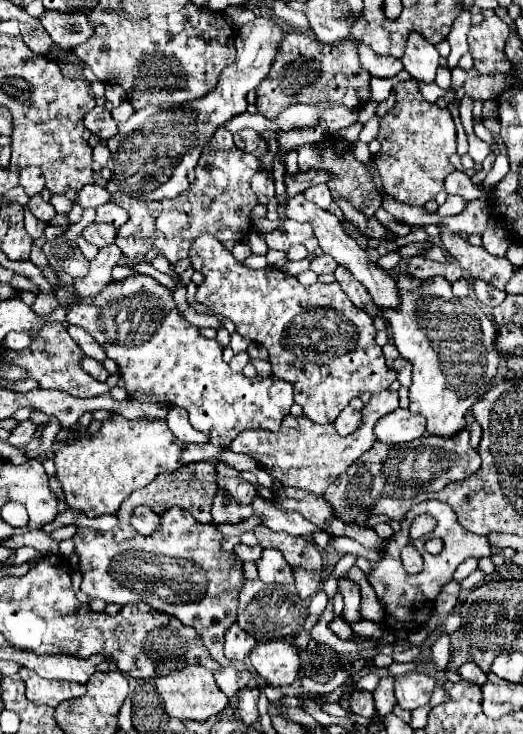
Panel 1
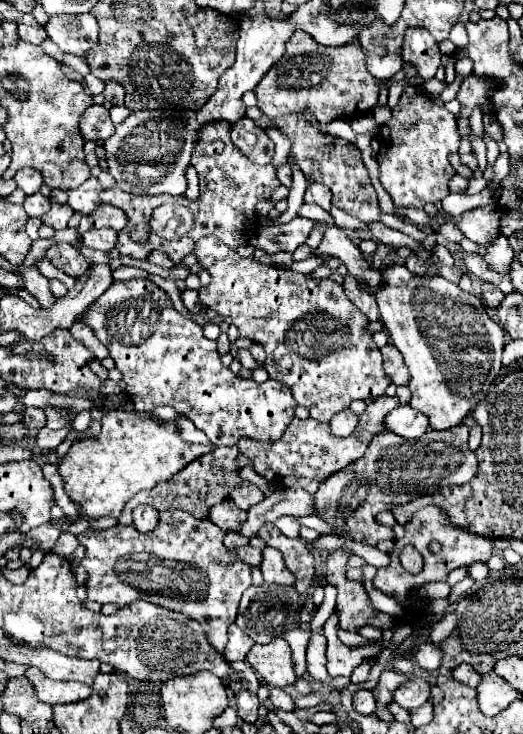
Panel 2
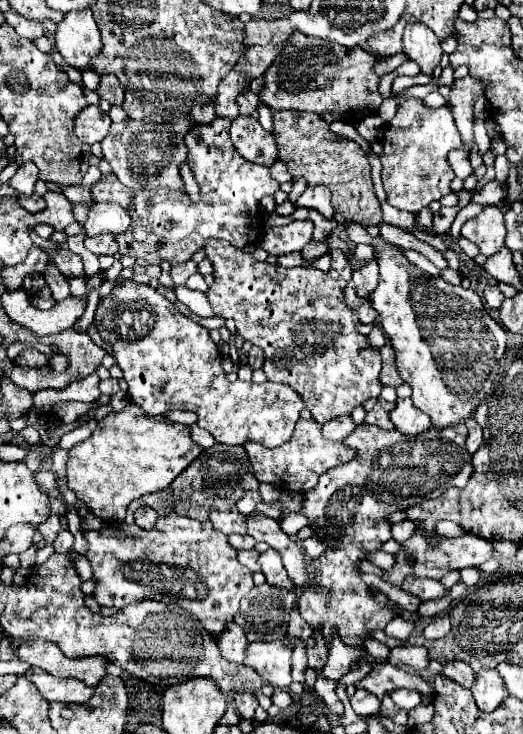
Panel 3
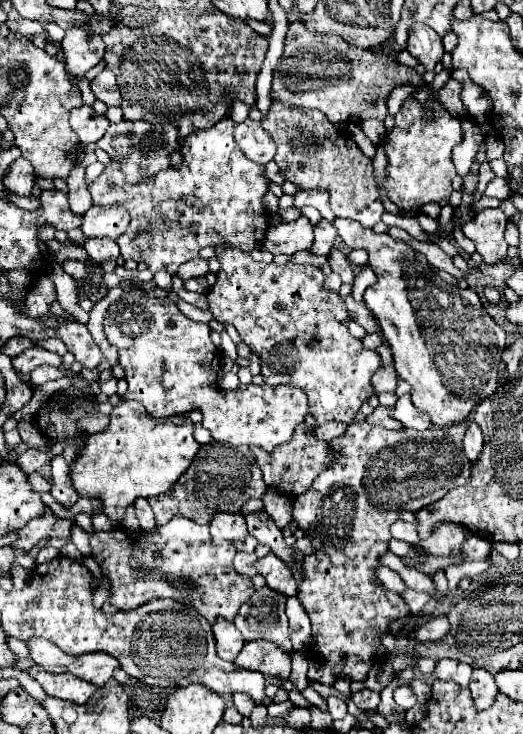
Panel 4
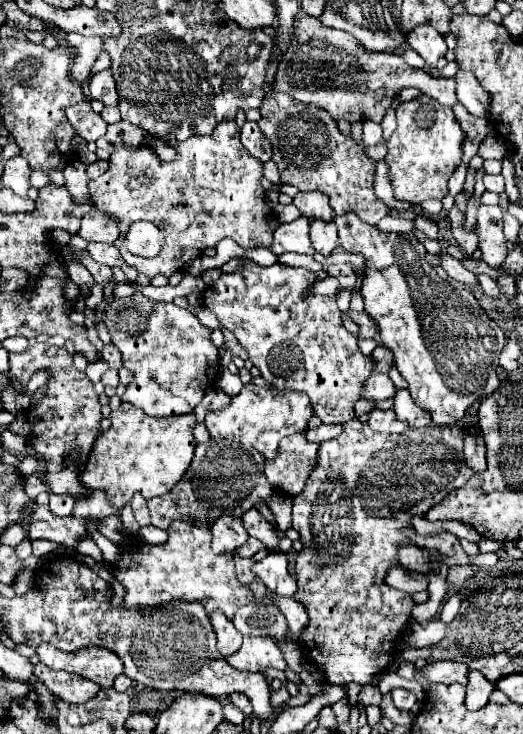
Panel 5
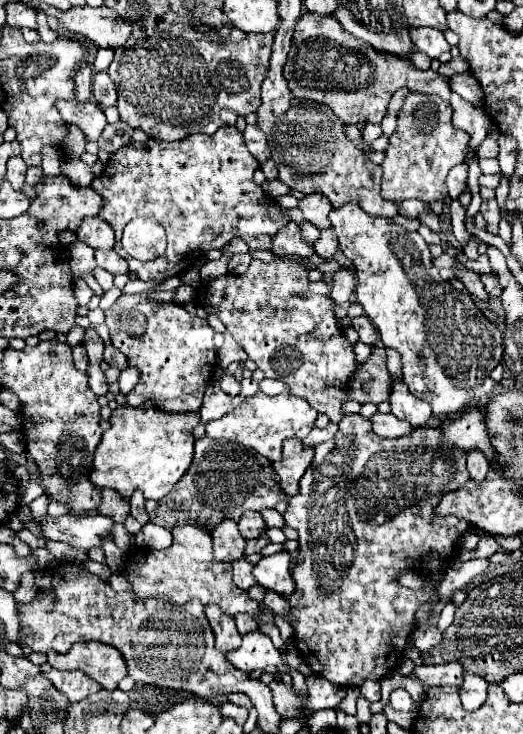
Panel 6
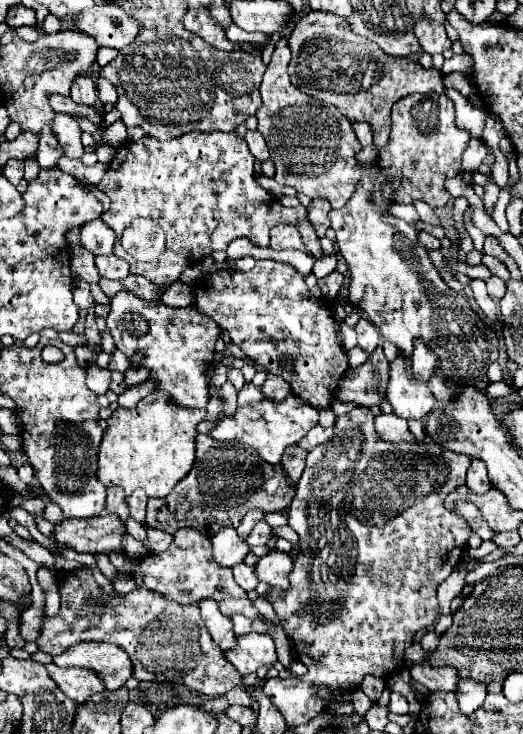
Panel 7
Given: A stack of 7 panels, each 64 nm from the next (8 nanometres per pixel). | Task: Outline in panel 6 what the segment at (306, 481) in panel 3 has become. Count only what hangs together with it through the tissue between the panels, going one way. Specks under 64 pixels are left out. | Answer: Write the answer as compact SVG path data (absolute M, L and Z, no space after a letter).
M284 440L282 458L278 462L272 462L272 468L286 496L296 496L300 478L312 464L312 456L314 456L314 446L304 446L300 440Z

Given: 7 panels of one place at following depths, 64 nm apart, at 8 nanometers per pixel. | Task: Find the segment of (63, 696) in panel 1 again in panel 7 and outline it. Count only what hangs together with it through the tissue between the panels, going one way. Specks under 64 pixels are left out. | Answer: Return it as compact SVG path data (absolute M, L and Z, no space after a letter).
M46 664L46 670L56 686L78 704L88 700L92 694L104 690L102 680L86 668L58 668L56 664Z

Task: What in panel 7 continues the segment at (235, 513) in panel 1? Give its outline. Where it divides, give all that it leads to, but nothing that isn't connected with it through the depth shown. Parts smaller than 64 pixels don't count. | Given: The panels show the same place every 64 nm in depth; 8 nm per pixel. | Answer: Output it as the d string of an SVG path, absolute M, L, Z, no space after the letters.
M222 528L212 536L212 546L214 546L214 560L224 566L232 568L244 560L244 556L250 552L248 544L236 536L234 528Z

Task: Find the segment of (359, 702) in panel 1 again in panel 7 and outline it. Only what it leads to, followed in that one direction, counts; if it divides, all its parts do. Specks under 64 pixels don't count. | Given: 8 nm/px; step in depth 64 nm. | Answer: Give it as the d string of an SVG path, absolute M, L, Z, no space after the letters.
M366 676L364 680L362 680L362 692L372 700L372 702L376 702L378 698L380 698L380 694L382 694L382 690L384 690L384 680L382 678L378 678L378 676Z

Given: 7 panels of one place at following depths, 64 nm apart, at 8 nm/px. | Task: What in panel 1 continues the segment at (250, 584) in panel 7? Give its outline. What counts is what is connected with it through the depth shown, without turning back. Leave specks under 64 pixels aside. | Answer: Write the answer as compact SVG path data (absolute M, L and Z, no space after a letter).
M238 544L236 548L234 548L234 554L236 556L240 556L240 560L250 560L250 562L256 562L258 558L260 558L260 554L262 554L262 548L260 546L246 546L246 544Z

